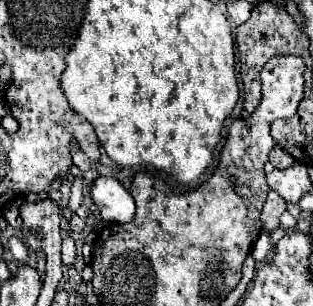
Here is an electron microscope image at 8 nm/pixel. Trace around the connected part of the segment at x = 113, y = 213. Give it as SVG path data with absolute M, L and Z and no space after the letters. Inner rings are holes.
M98 176L92 184L92 198L104 222L124 224L134 218L132 194L112 176Z

